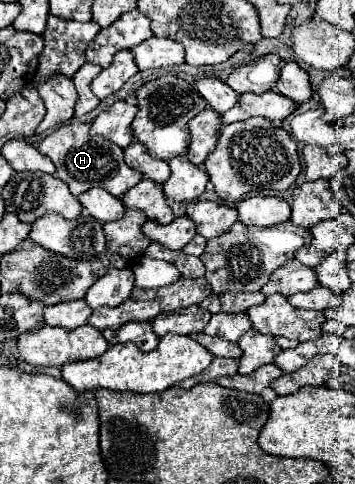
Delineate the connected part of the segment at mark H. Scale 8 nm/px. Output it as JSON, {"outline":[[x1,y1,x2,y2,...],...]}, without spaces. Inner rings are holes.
{"outline":[[67,123,49,133,41,143,39,143,39,153,47,155,55,167,57,167,57,177,63,179,69,185,69,191,77,197,87,189,93,187,103,187,115,197,123,197,127,189,131,189,139,179,139,171,131,169,123,161,123,149,115,145,109,139,103,139,101,135,91,135,87,123]]}

